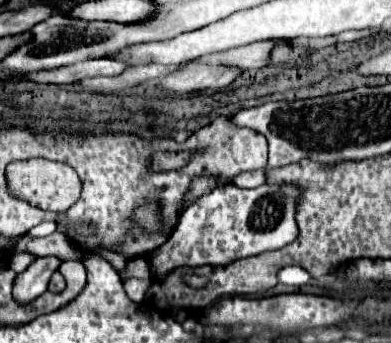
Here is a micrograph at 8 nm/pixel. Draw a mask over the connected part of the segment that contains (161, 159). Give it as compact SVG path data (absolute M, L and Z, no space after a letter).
M159 153L153 157L153 169L175 169L187 163L187 153Z

